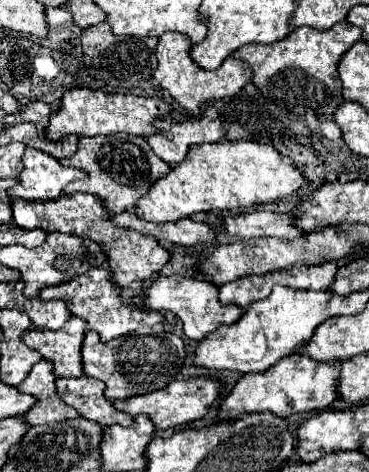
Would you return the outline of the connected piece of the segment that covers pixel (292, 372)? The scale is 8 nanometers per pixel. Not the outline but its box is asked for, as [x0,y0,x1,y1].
[215,355,341,421]

